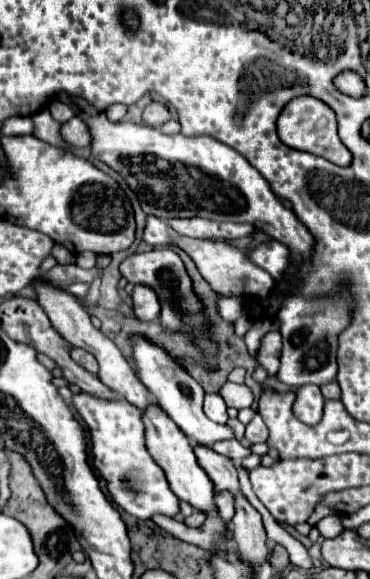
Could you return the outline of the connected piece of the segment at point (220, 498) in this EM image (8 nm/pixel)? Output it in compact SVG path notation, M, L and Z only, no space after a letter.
M217 493L215 503L219 509L219 517L223 517L229 523L235 513L235 497L231 497L231 493Z

